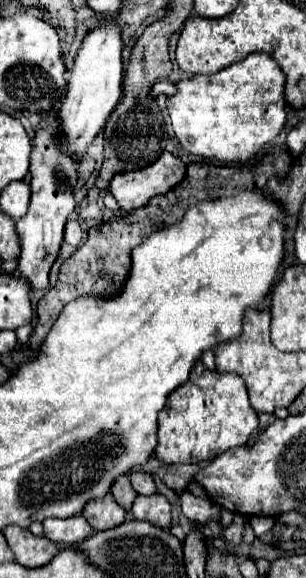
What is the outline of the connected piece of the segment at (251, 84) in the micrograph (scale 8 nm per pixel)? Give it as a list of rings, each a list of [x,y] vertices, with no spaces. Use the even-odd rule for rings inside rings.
[[[250,53],[236,65],[230,65],[214,75],[194,75],[188,79],[176,81],[176,93],[168,97],[166,107],[172,119],[174,133],[180,145],[204,159],[218,161],[248,161],[254,157],[268,141],[272,141],[286,123],[286,101],[284,101],[284,73],[278,63],[266,53]]]

